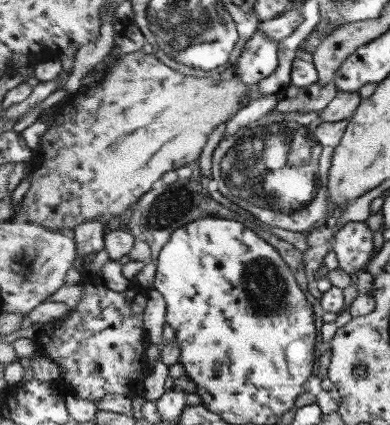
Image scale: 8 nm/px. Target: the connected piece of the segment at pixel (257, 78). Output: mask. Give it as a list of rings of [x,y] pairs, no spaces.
[[[259,31],[246,44],[239,62],[236,75],[240,75],[248,85],[257,86],[263,79],[272,76],[280,66],[280,41]]]

